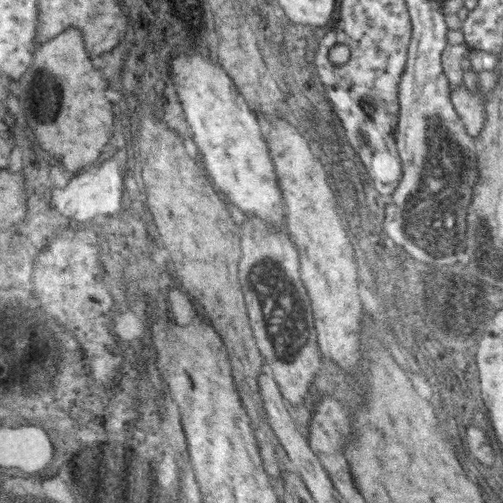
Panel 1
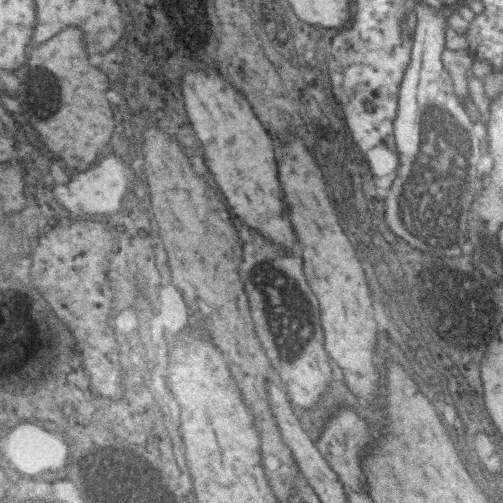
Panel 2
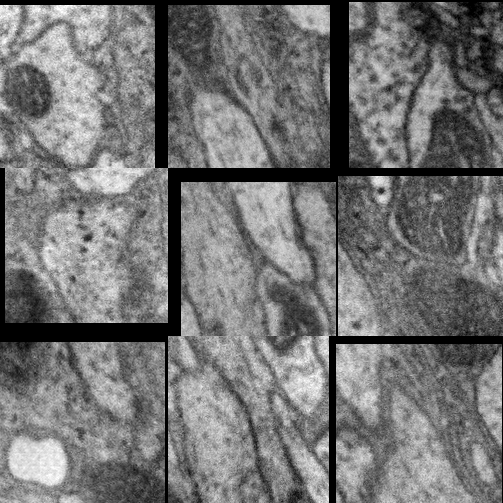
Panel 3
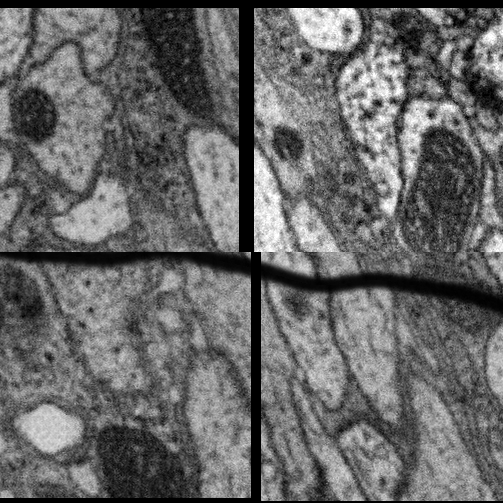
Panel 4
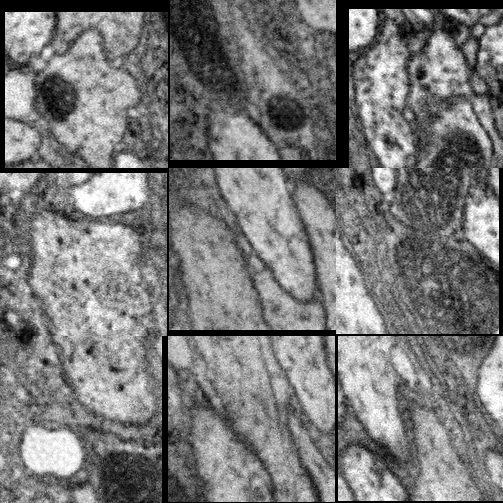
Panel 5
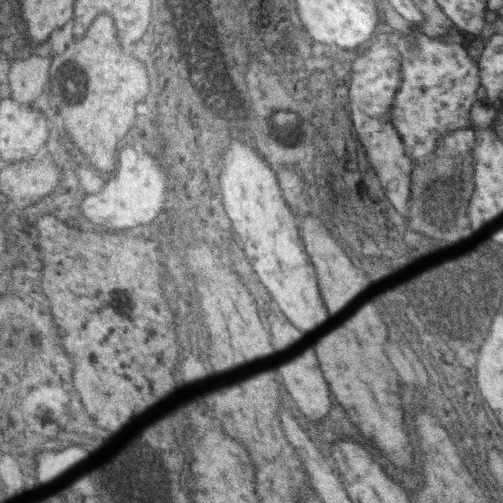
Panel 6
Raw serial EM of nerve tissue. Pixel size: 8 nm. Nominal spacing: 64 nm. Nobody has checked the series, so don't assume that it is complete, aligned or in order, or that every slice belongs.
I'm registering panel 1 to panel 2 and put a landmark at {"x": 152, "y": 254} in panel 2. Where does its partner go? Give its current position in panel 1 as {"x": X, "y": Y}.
{"x": 155, "y": 259}

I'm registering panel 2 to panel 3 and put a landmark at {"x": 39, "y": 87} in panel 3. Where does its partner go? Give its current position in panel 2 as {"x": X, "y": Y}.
{"x": 55, "y": 87}

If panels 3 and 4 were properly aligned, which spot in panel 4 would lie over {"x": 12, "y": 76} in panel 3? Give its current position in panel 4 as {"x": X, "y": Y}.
{"x": 15, "y": 101}

